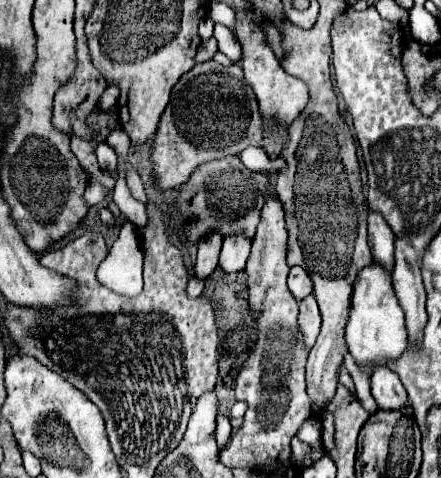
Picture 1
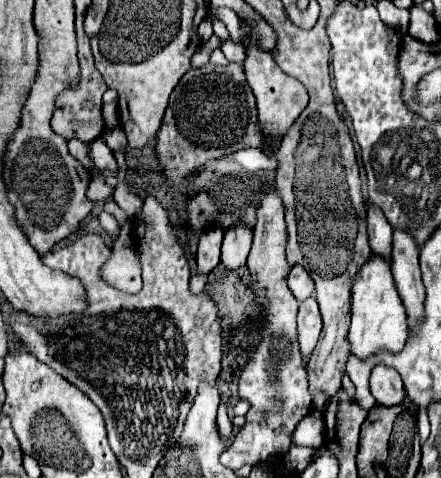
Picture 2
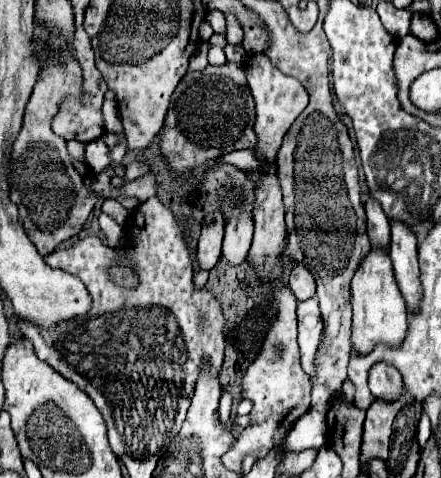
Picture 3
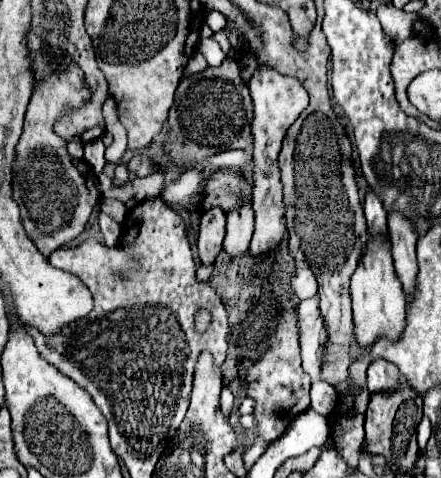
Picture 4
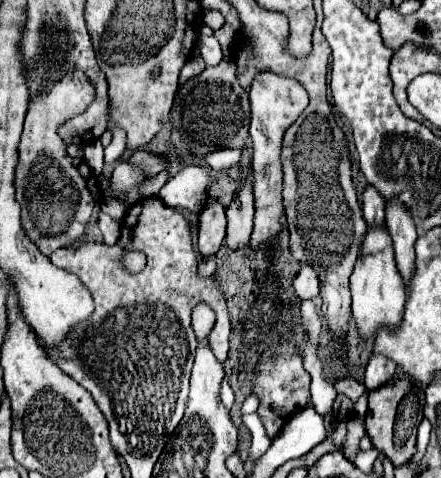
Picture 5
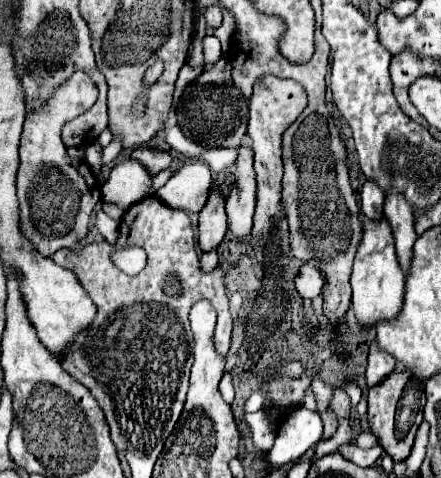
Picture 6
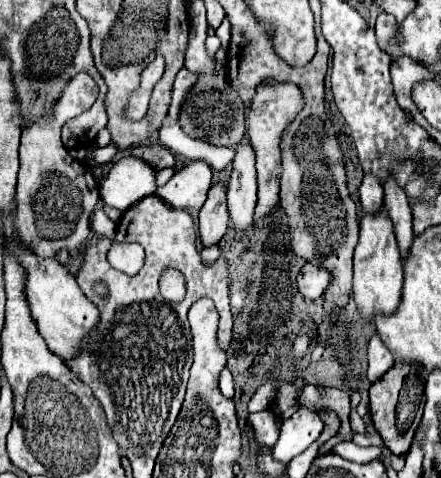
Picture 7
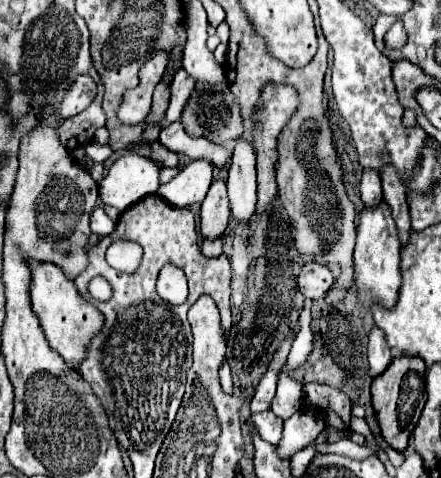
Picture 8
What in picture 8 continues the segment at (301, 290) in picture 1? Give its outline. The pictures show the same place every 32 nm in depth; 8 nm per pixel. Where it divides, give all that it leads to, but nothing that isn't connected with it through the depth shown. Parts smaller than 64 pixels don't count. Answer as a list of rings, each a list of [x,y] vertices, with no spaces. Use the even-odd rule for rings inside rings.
[[[308,262],[298,274],[298,286],[300,292],[308,300],[318,300],[328,294],[328,290],[334,284],[334,274],[328,266],[318,264],[318,262]]]

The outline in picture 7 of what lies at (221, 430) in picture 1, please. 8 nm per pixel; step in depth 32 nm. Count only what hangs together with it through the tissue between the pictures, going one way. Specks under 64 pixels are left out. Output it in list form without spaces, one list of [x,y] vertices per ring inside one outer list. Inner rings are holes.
[[[224,368],[220,372],[220,390],[226,398],[232,398],[234,396],[234,386],[232,386],[232,374],[228,372],[228,368]]]

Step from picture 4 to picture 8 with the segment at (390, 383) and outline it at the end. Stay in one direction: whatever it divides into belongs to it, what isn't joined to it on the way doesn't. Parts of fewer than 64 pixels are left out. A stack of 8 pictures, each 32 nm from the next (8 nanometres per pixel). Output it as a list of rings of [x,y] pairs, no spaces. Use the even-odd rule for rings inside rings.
[[[374,326],[370,330],[370,342],[368,342],[370,376],[378,376],[380,372],[384,372],[388,368],[390,360],[392,360],[392,354],[390,354],[390,346],[386,342],[386,336],[378,326]]]

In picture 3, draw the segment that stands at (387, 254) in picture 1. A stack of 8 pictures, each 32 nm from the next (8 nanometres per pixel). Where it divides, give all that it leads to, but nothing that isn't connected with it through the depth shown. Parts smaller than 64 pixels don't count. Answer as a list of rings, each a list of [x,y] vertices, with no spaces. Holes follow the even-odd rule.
[[[368,196],[366,200],[366,220],[368,220],[368,236],[370,242],[378,248],[388,248],[388,240],[390,240],[390,224],[388,218],[384,214],[384,210],[380,208],[380,204]]]

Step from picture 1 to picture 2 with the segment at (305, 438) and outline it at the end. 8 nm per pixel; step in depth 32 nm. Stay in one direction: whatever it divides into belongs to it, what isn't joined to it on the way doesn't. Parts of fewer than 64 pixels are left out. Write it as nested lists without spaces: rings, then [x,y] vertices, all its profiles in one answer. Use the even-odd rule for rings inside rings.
[[[312,410],[290,436],[292,446],[310,446],[310,448],[320,448],[324,446],[326,440],[326,426],[324,426],[324,416],[318,410]]]

